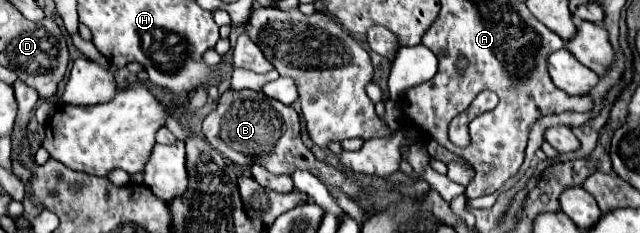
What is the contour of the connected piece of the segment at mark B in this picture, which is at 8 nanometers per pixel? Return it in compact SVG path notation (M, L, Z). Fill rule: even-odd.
M243 89L243 91L225 91L217 103L217 107L203 119L201 127L205 139L211 147L215 147L221 155L231 159L233 163L241 167L249 167L253 163L259 163L267 167L267 171L275 175L291 175L295 169L309 169L317 171L323 181L329 185L339 187L345 191L351 199L357 197L359 185L353 183L349 177L343 175L343 171L333 169L331 165L317 161L313 153L303 145L301 141L301 127L299 127L299 115L293 107L279 103L277 99L269 99L259 91Z

